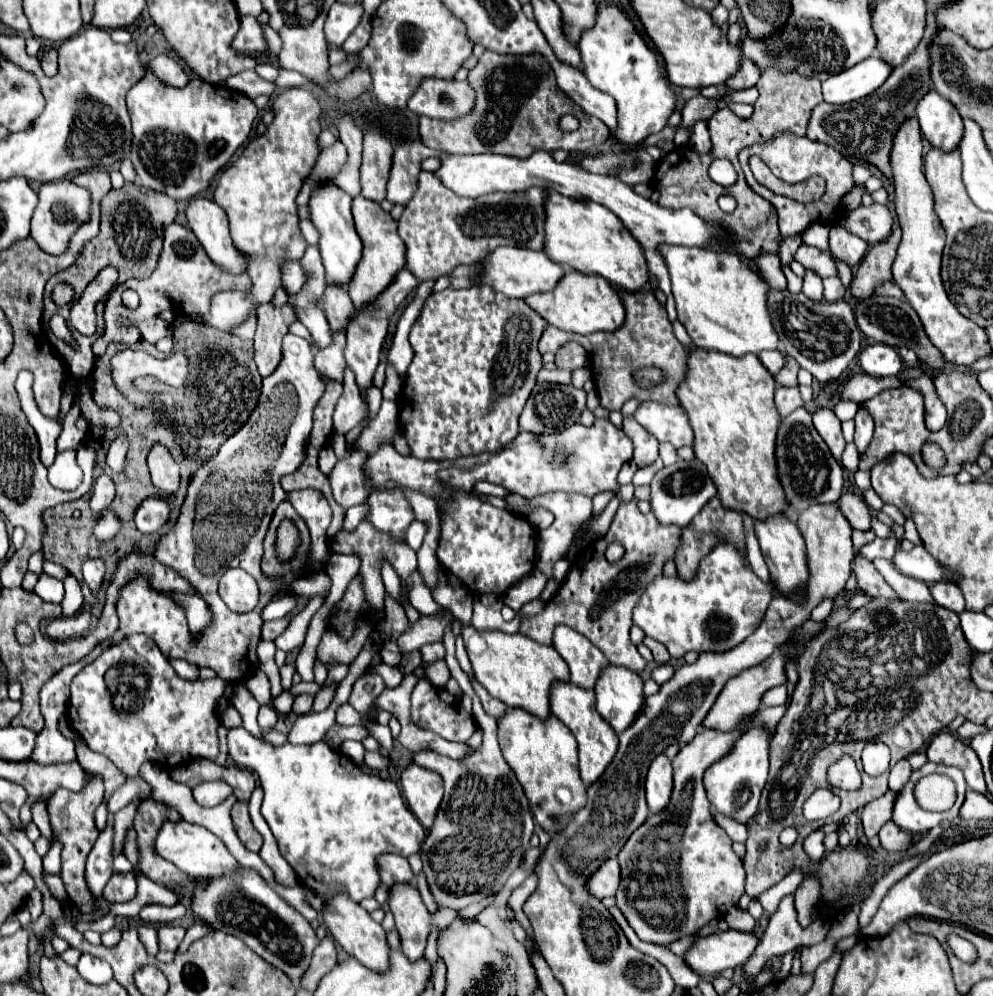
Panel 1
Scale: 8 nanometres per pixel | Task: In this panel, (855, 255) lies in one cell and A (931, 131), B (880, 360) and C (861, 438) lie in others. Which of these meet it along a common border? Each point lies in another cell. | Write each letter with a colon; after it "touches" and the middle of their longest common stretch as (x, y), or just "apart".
A: apart
B: apart
C: apart

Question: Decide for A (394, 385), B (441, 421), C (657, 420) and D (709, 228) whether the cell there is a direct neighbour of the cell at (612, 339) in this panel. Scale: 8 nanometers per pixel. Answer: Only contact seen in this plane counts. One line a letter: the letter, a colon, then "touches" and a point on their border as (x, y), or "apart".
A: apart
B: touches (538, 340)
C: touches (660, 402)
D: touches (667, 314)

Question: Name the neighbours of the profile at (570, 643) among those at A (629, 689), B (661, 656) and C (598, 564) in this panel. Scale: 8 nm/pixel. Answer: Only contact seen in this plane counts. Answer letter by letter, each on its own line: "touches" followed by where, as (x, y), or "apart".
A: touches (600, 675)
B: apart
C: touches (584, 636)

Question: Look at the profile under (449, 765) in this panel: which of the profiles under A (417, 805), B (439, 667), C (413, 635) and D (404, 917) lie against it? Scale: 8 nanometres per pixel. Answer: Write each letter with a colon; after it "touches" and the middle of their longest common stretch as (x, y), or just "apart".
A: touches (431, 769)
B: touches (448, 668)
C: touches (444, 632)
D: touches (450, 907)

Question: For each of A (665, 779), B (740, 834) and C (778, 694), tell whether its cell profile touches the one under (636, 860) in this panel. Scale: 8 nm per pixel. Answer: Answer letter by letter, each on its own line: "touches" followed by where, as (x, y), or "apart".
A: touches (671, 790)
B: touches (722, 828)
C: touches (772, 705)

